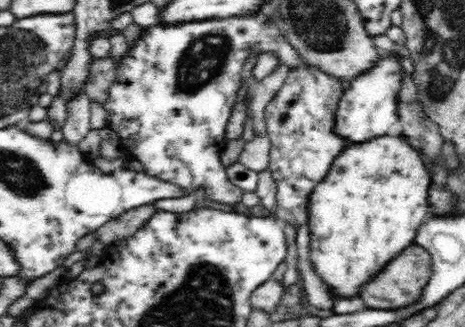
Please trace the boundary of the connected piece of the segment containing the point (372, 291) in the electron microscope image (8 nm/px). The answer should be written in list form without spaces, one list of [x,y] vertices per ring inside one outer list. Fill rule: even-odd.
[[[413,243],[393,261],[389,261],[389,265],[385,265],[385,269],[381,269],[381,273],[377,273],[377,277],[373,277],[373,281],[365,285],[365,289],[361,289],[361,299],[365,301],[367,307],[373,309],[401,309],[405,305],[411,305],[420,298],[423,288],[428,284],[431,270],[431,255],[424,247]],[[379,299],[387,299],[387,301],[379,301]]]

